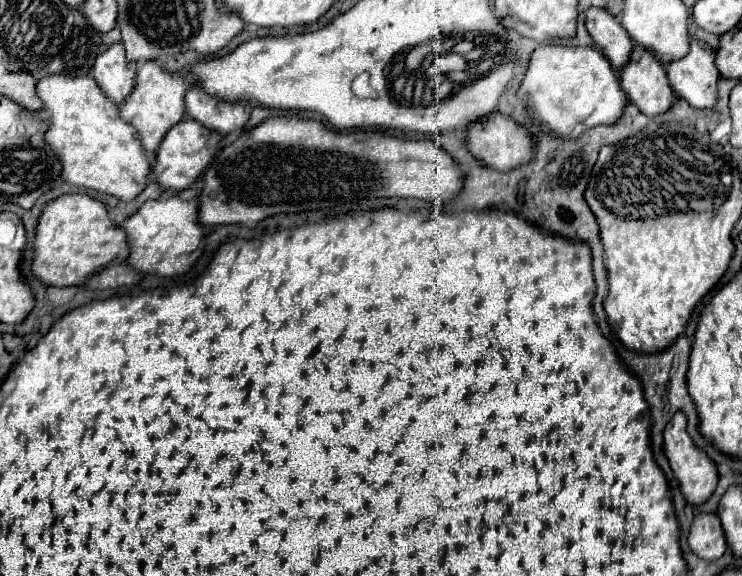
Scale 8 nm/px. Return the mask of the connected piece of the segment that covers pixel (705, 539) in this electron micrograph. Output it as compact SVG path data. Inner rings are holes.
M716 514L694 516L688 544L698 558L718 560L726 550L726 540L722 540L722 526Z

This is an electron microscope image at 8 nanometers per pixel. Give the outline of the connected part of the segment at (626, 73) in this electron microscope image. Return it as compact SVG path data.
M642 46L634 48L628 66L622 68L620 84L630 102L636 104L646 116L664 114L676 102L676 94L670 88L664 66Z

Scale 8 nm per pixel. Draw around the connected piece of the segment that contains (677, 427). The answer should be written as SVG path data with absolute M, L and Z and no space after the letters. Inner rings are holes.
M676 412L672 416L672 420L666 424L666 428L664 428L664 452L666 452L668 460L670 460L670 468L672 468L672 472L676 476L676 480L680 482L680 490L682 490L686 502L692 504L692 506L704 504L712 496L712 492L716 490L718 472L716 472L714 462L702 450L698 450L692 444L690 436L686 432L686 416L684 416L684 412Z

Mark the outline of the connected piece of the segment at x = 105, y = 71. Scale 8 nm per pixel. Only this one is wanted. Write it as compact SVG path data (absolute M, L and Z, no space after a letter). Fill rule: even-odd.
M118 42L96 58L90 74L98 80L98 86L106 92L106 96L110 96L116 104L122 104L134 90L136 62L126 60L124 46Z

